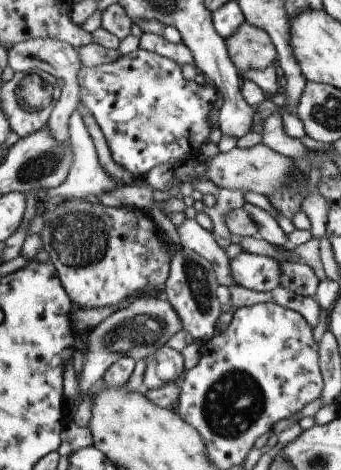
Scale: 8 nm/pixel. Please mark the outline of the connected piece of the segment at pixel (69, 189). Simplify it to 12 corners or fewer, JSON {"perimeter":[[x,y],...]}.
{"perimeter":[[77,109],[69,120],[73,163],[66,180],[42,192],[97,198],[119,189],[101,167]]}

